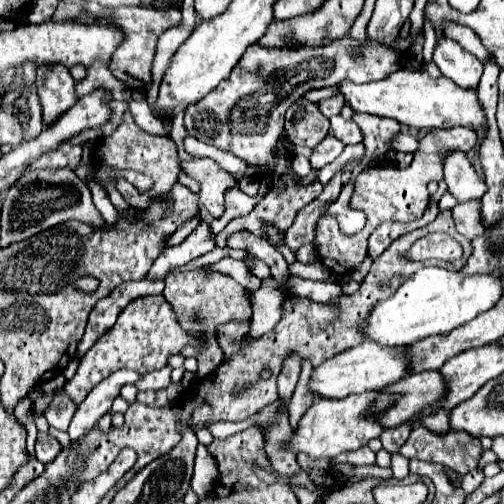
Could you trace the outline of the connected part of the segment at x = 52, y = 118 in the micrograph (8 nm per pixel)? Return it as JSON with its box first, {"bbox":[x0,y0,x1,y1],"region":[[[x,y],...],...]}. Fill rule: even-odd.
{"bbox":[38,67,76,127],"region":[[[40,67],[38,71],[38,97],[42,103],[44,127],[56,123],[64,111],[76,105],[76,81],[66,67]]]}

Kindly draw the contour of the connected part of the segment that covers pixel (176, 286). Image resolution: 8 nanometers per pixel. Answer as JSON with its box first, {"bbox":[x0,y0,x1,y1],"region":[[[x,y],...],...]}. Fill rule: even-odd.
{"bbox":[163,269,252,377],"region":[[[194,269],[188,273],[170,273],[165,280],[165,289],[163,292],[166,301],[172,305],[174,315],[179,325],[184,327],[184,331],[190,331],[194,335],[202,333],[206,347],[204,349],[196,349],[196,347],[184,347],[182,355],[184,357],[196,357],[198,359],[198,377],[208,375],[214,367],[218,367],[218,363],[222,363],[224,353],[220,351],[220,347],[214,341],[214,331],[220,323],[226,321],[234,321],[234,319],[250,319],[252,317],[252,307],[248,303],[248,295],[246,289],[242,285],[238,285],[232,277],[224,275],[224,273],[214,273],[214,271],[206,271],[206,269]],[[190,315],[200,315],[206,317],[204,321],[190,321]]]}

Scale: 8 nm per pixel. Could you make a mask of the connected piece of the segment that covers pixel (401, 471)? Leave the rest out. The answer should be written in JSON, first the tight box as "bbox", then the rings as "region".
{"bbox":[390,453,410,479],"region":[[[394,453],[392,455],[392,461],[390,461],[390,469],[394,473],[396,479],[404,479],[410,471],[408,471],[408,459],[402,459],[400,453]]]}

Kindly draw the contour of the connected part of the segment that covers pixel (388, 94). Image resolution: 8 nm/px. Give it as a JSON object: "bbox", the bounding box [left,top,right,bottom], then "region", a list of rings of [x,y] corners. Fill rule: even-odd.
{"bbox":[338,71,484,129],"region":[[[394,71],[388,79],[380,79],[366,85],[356,85],[352,81],[340,81],[338,93],[356,113],[370,113],[378,117],[390,117],[406,127],[416,129],[452,129],[452,127],[468,127],[478,129],[484,125],[484,113],[478,101],[476,91],[466,91],[456,87],[448,77],[430,77],[424,71]]]}

